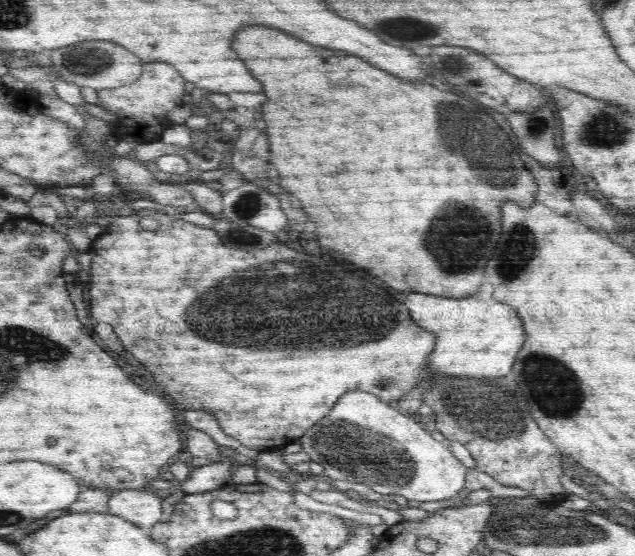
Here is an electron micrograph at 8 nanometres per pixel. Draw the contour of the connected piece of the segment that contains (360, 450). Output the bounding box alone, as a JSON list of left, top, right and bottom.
[298,392,467,502]

